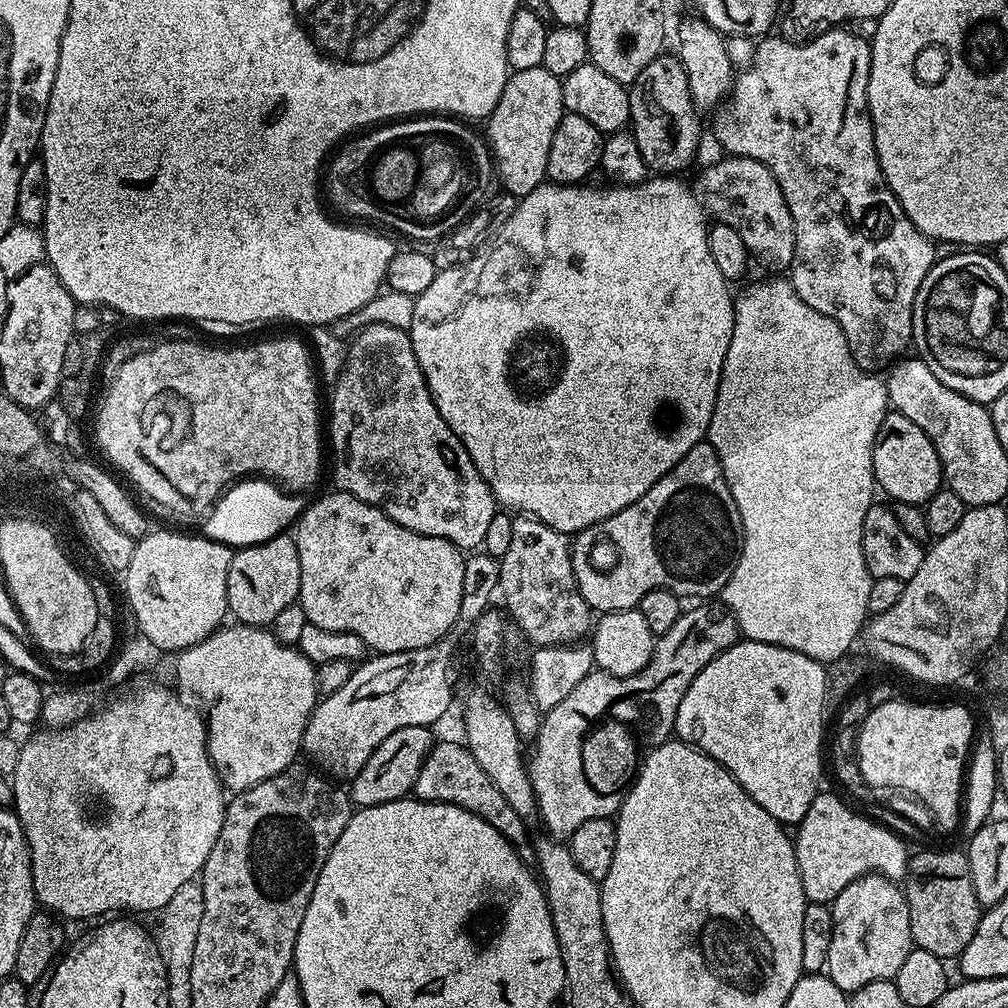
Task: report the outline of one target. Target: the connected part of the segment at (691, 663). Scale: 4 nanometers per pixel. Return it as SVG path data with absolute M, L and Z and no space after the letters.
M700 602L697 608L681 611L678 622L666 630L666 634L658 637L656 649L648 665L633 676L611 676L608 672L593 670L558 706L554 706L540 721L540 732L534 739L536 749L530 752L527 761L528 776L532 779L536 794L536 807L539 819L544 819L548 827L547 835L561 842L582 826L582 822L590 822L590 818L612 818L620 810L620 803L628 793L638 771L637 761L632 761L636 748L632 744L608 744L604 752L612 756L609 760L600 760L600 736L608 736L612 728L620 740L628 740L632 732L644 740L652 740L653 745L662 744L673 735L678 714L678 702L682 702L682 694L698 678L698 674L715 656L722 654L740 636L740 628L736 624L734 614L716 602Z

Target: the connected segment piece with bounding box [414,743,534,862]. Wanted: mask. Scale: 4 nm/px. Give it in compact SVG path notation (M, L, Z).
M437 743L432 749L432 753L424 762L424 768L420 771L420 777L414 789L415 799L429 800L435 804L457 804L459 808L470 810L470 814L474 814L478 818L482 818L486 822L490 822L490 826L494 826L494 830L498 830L509 842L512 843L516 853L522 857L525 862L531 861L534 856L534 840L528 837L528 828L525 817L518 814L518 810L514 810L514 806L510 806L510 802L506 802L506 798L502 796L502 790L498 790L498 786L494 786L494 782L490 782L490 778L486 776L486 770L482 770L482 766L478 766L478 762L474 758L472 751L463 743L460 744L440 744Z

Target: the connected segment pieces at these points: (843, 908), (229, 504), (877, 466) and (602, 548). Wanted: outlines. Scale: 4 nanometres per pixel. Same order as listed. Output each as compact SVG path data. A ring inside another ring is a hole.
M877 872L858 878L838 894L831 905L834 938L826 974L845 994L862 990L870 982L895 981L902 962L913 950L910 910L905 889L897 881L887 880Z
M246 478L231 485L217 500L205 517L203 535L217 544L231 548L250 544L261 544L283 533L303 511L303 503L293 493L284 491L275 483L264 478Z
M889 411L872 445L872 475L879 491L893 496L893 501L924 506L933 494L941 491L943 474L930 438L901 412Z
M701 442L693 446L690 454L686 454L682 458L682 462L678 462L663 478L658 482L654 482L654 486L650 486L650 490L646 490L646 494L642 494L642 498L638 498L638 502L626 506L626 510L618 510L618 514L598 522L592 528L575 533L572 540L572 565L574 566L576 585L582 594L582 598L586 598L586 602L592 607L593 613L603 614L606 612L621 612L627 608L636 608L643 596L650 594L650 590L658 590L659 588L670 590L681 598L687 598L687 596L700 596L696 598L715 597L712 595L715 592L716 595L723 593L726 582L730 582L730 578L736 569L736 563L740 560L740 549L743 547L744 527L740 521L738 506L730 494L730 486L726 486L726 478L720 465L720 459L711 444Z

